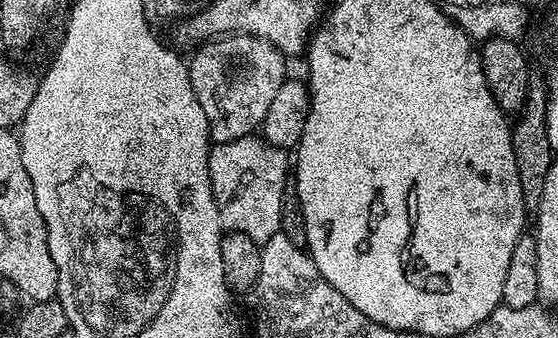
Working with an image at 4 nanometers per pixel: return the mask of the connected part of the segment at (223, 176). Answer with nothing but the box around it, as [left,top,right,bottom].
[208,135,292,242]

